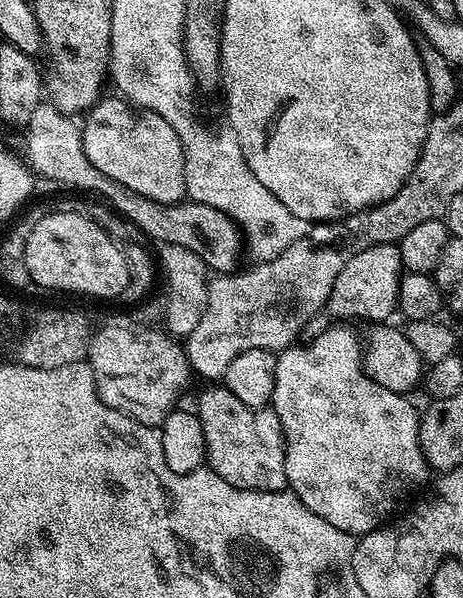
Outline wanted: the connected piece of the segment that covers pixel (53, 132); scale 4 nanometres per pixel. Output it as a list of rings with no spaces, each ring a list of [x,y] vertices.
[[[40,104],[26,122],[22,131],[21,154],[28,167],[40,179],[48,178],[51,182],[60,182],[61,185],[72,186],[75,190],[92,190],[93,193],[108,198],[103,200],[110,203],[132,227],[135,225],[137,229],[144,230],[149,237],[156,238],[159,244],[180,245],[189,252],[196,253],[208,271],[216,275],[229,274],[240,269],[239,257],[244,257],[245,239],[239,225],[230,216],[217,208],[209,208],[207,204],[190,200],[171,205],[157,203],[123,187],[117,180],[110,179],[95,168],[88,156],[85,156],[82,132],[77,122],[75,126],[75,122],[74,117],[62,114],[57,107],[50,104]]]

